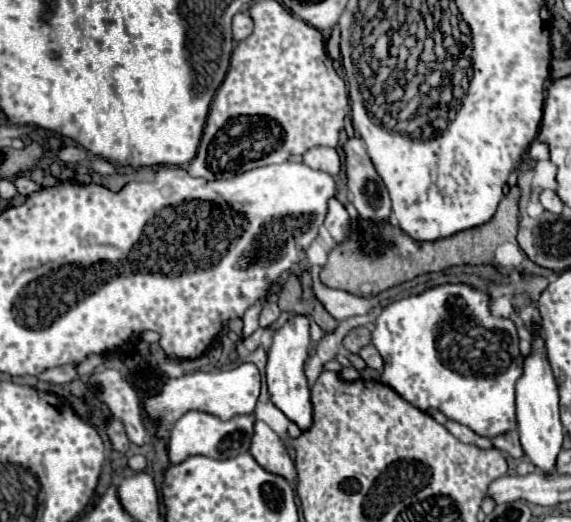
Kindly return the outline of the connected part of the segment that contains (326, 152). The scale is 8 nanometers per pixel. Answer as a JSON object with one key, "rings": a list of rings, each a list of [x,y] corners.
{"rings":[[[312,147],[304,153],[302,161],[308,167],[312,167],[316,171],[324,171],[328,175],[338,175],[338,171],[340,171],[338,151],[330,149],[330,147]]]}

